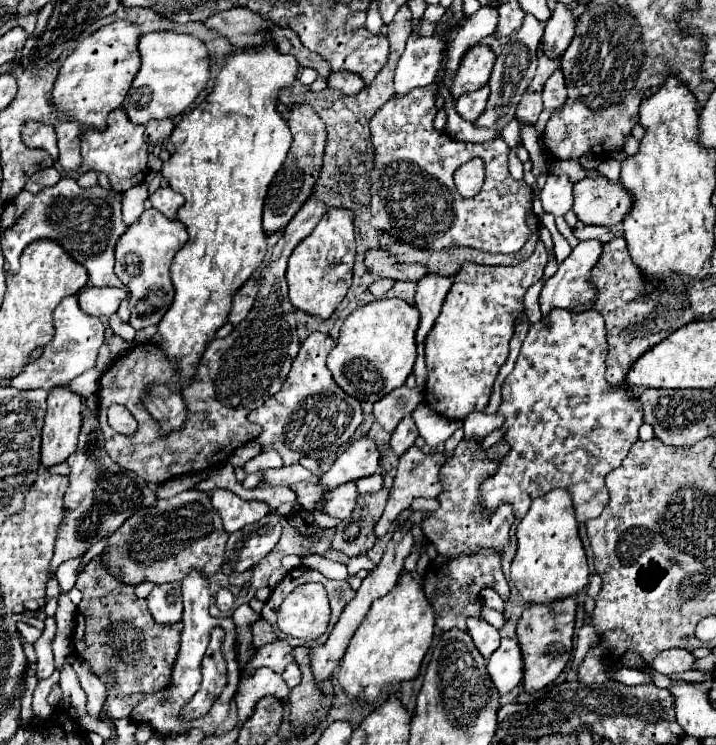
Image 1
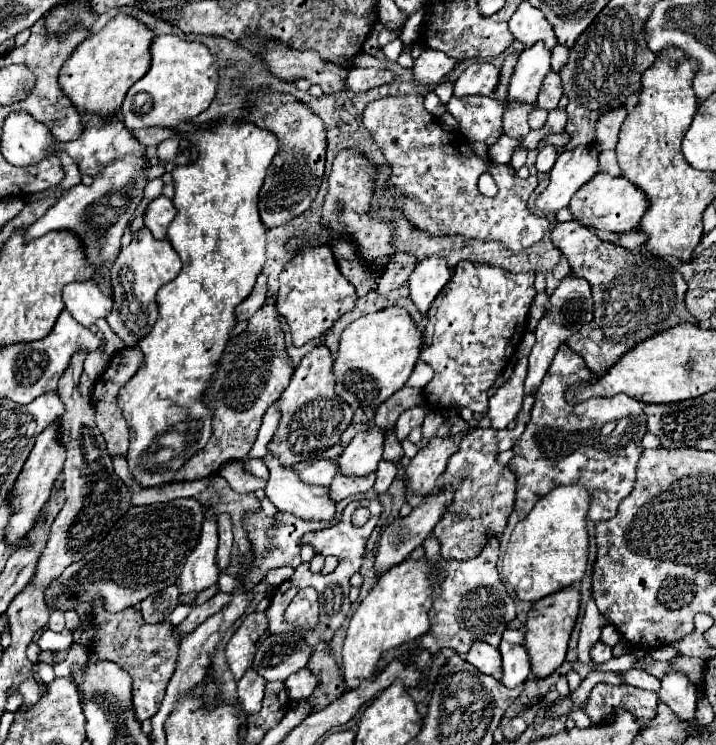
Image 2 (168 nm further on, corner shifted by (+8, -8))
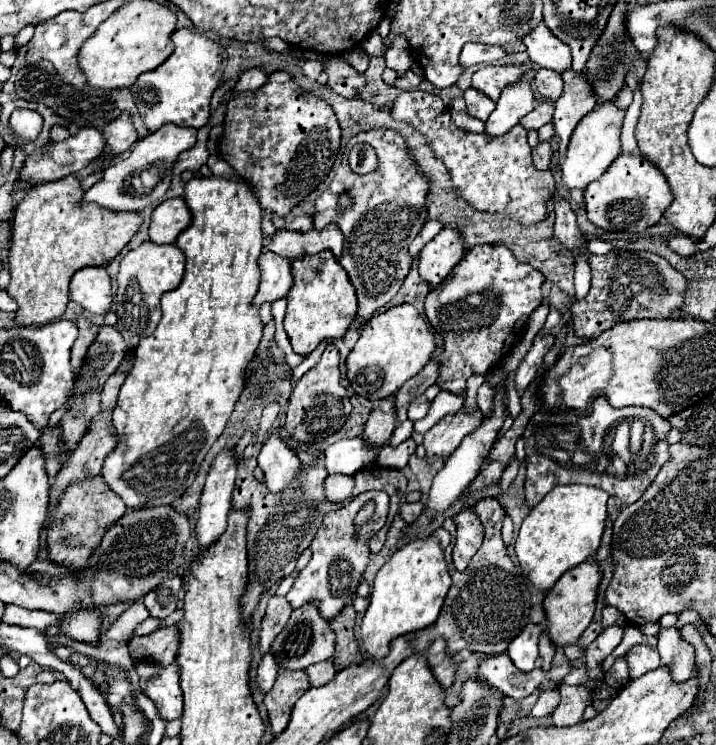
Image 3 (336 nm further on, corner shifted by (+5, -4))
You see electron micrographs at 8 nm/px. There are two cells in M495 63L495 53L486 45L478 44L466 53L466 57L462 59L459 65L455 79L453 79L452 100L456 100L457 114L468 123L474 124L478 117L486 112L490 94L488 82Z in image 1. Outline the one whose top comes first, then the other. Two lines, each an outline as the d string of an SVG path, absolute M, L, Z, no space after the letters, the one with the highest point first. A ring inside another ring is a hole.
M483 44L475 45L462 59L452 84L452 100L488 86L496 63L493 51Z
M489 86L481 87L472 93L464 93L461 97L456 98L457 114L468 123L474 124L478 117L486 112L489 94Z

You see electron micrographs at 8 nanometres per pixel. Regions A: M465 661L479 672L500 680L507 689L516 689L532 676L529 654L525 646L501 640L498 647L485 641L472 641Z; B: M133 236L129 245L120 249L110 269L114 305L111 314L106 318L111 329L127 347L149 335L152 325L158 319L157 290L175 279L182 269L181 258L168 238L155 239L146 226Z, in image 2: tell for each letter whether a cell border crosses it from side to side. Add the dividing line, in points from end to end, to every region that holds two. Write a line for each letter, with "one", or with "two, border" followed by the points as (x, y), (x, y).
A: two, border (498, 647), (501, 657), (500, 679)
B: one

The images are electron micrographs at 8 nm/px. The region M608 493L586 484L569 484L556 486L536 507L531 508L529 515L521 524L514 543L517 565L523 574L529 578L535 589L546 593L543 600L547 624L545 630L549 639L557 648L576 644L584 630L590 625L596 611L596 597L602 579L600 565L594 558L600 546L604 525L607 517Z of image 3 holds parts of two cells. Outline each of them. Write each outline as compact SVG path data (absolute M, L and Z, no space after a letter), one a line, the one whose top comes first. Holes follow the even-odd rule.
M560 485L531 508L521 524L514 549L517 565L535 589L546 593L569 569L593 559L609 517L608 499L608 493L591 485Z
M593 557L593 559L586 560L585 563L569 569L563 577L556 581L554 587L546 592L543 600L547 619L545 630L557 648L576 644L584 630L590 625L596 611L600 579L602 579L602 571Z

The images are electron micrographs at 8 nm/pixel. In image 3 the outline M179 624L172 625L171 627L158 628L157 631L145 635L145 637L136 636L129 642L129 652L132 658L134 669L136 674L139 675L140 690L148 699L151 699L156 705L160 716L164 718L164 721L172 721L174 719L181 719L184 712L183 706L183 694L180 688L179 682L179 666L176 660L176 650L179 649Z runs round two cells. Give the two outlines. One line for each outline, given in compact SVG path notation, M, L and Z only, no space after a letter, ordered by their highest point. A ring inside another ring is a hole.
M179 624L158 628L145 637L133 637L129 642L133 666L140 662L148 662L159 667L170 666L176 660L179 640Z
M140 662L134 666L136 674L139 675L140 690L148 699L156 705L160 716L164 721L181 719L184 712L183 694L179 682L179 666L177 662L172 662L170 666L159 667L148 662Z

